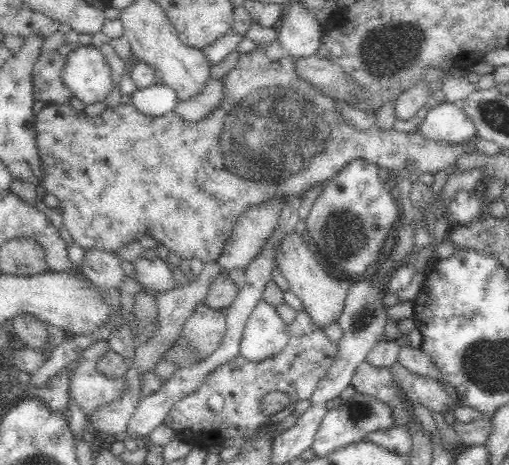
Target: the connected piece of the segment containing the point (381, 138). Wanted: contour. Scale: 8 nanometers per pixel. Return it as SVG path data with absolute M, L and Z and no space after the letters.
M260 46L250 53L242 54L238 65L226 75L222 81L225 88L225 97L222 103L214 109L206 119L198 123L184 123L176 119L174 111L166 113L163 117L152 118L142 115L131 105L121 105L113 109L106 108L100 117L91 119L87 117L84 111L76 111L67 104L49 104L41 111L34 114L34 134L36 137L36 150L40 156L41 183L39 191L41 194L50 194L59 200L58 209L62 215L62 225L70 234L72 241L80 245L84 251L90 249L100 249L106 252L115 252L126 247L133 242L139 242L140 239L153 237L158 244L164 245L169 251L175 251L183 260L190 261L196 257L204 264L214 262L222 249L223 243L230 236L230 231L236 225L236 219L246 207L264 203L272 196L274 198L284 198L287 201L294 194L302 194L304 191L315 191L321 187L324 182L329 180L335 173L338 173L348 163L356 159L364 159L368 163L380 168L386 168L393 174L398 170L405 168L407 159L414 160L413 172L432 172L440 175L441 172L450 168L464 153L474 152L477 150L478 139L470 146L448 146L448 144L436 144L430 140L424 139L420 133L397 133L394 129L391 131L378 130L376 125L366 132L358 132L356 129L349 127L339 109L332 103L332 99L322 94L315 86L306 84L296 78L293 72L293 58L285 54L280 60L271 61L265 54L266 48Z

